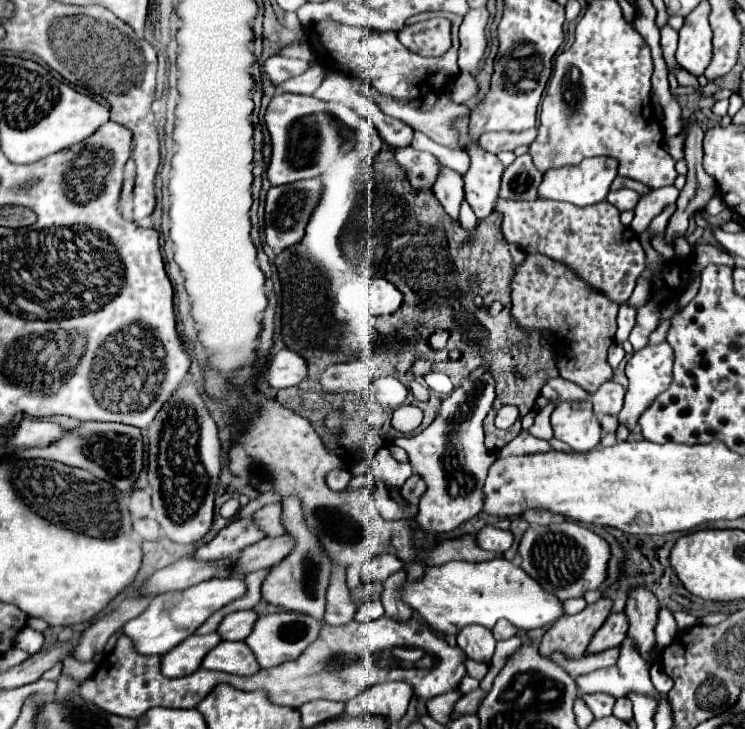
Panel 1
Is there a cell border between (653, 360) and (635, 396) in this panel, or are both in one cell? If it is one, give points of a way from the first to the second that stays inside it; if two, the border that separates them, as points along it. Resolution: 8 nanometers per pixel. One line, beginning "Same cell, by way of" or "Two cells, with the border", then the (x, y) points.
Same cell, by way of (642, 378)

